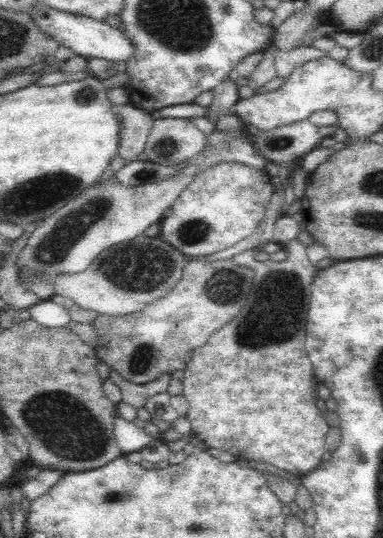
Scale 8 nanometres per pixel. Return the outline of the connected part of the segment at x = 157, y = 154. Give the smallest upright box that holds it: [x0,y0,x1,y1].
[144,118,206,165]

